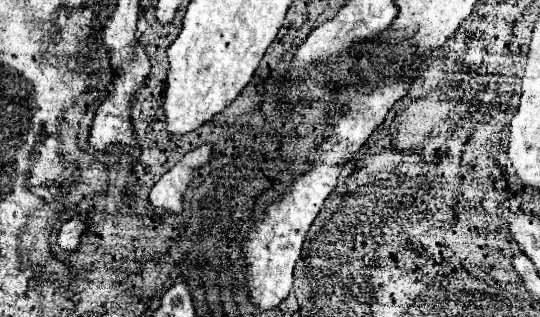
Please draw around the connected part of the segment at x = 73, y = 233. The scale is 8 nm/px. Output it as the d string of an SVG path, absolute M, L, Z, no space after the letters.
M82 215L68 219L66 223L62 223L60 233L58 233L60 249L64 253L76 253L78 245L80 245L80 239L86 233L88 233L88 225L86 225L86 219Z

